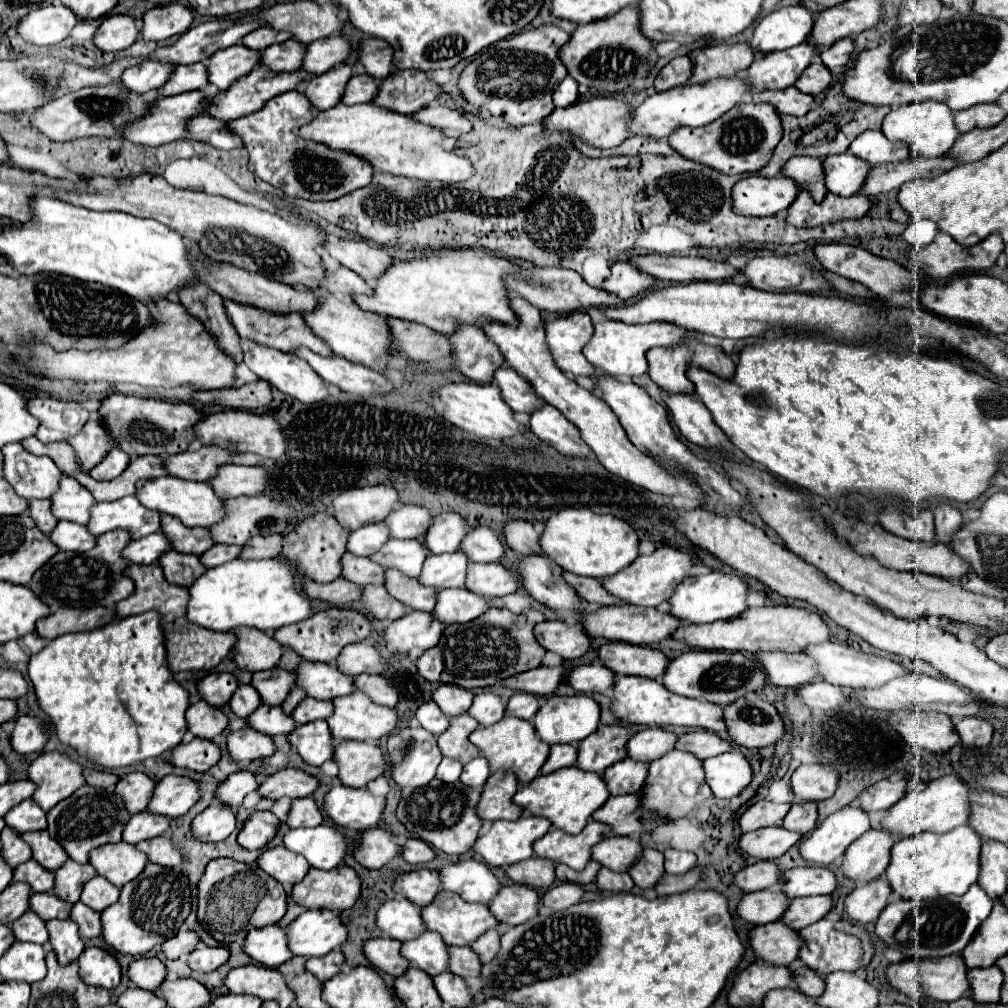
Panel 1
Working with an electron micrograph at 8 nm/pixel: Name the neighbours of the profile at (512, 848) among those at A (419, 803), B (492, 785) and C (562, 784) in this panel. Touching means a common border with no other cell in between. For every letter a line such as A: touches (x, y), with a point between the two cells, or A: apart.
A: touches (475, 841)
B: touches (507, 819)
C: touches (541, 816)

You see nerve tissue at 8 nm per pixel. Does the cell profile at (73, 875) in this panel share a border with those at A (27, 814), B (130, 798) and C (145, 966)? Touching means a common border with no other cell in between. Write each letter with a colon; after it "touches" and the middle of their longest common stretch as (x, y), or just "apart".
A: apart
B: apart
C: apart

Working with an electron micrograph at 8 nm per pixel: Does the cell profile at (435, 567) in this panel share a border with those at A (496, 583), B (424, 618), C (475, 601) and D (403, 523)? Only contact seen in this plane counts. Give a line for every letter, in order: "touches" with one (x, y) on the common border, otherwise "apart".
A: touches (466, 574)
B: apart
C: touches (451, 588)
D: apart

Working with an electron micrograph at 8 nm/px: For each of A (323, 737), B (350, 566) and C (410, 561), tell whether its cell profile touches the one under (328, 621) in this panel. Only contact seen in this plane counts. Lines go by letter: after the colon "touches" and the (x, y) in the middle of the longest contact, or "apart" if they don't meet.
A: apart
B: apart
C: apart

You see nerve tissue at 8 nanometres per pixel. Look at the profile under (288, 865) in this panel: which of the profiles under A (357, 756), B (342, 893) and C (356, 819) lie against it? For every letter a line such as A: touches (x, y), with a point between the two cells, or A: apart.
A: apart
B: touches (303, 877)
C: apart

